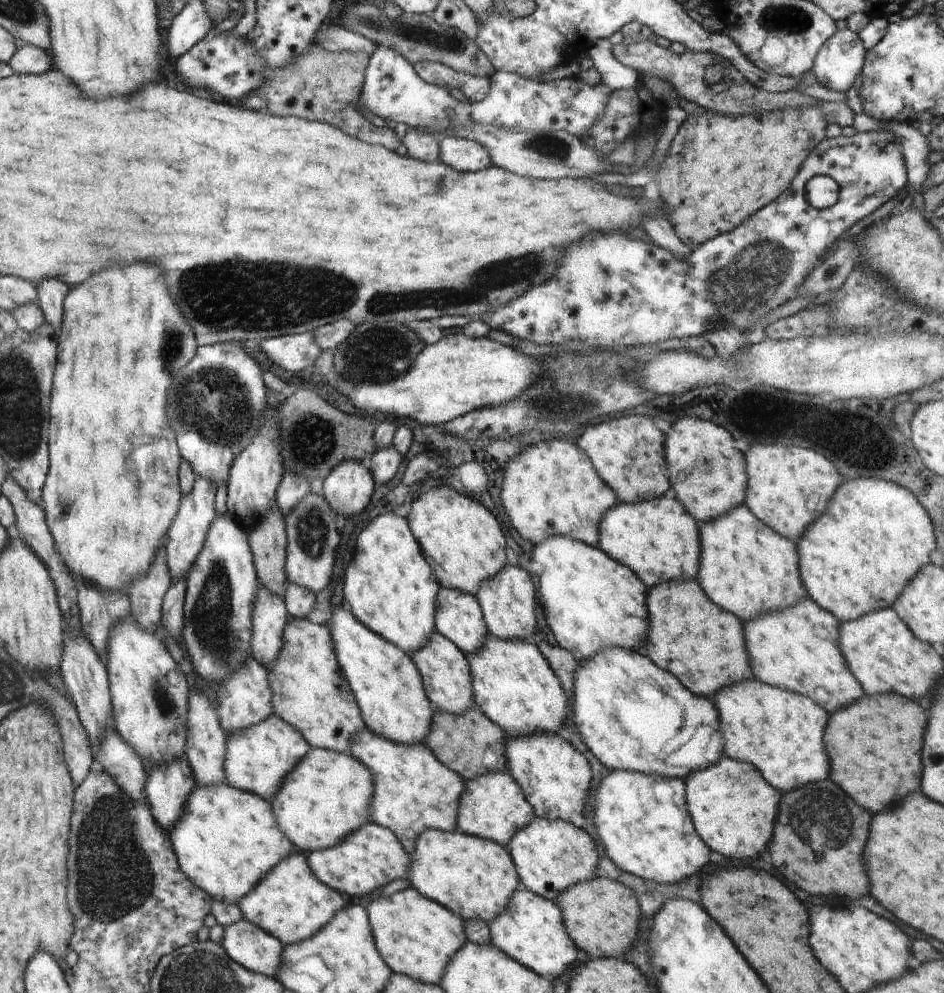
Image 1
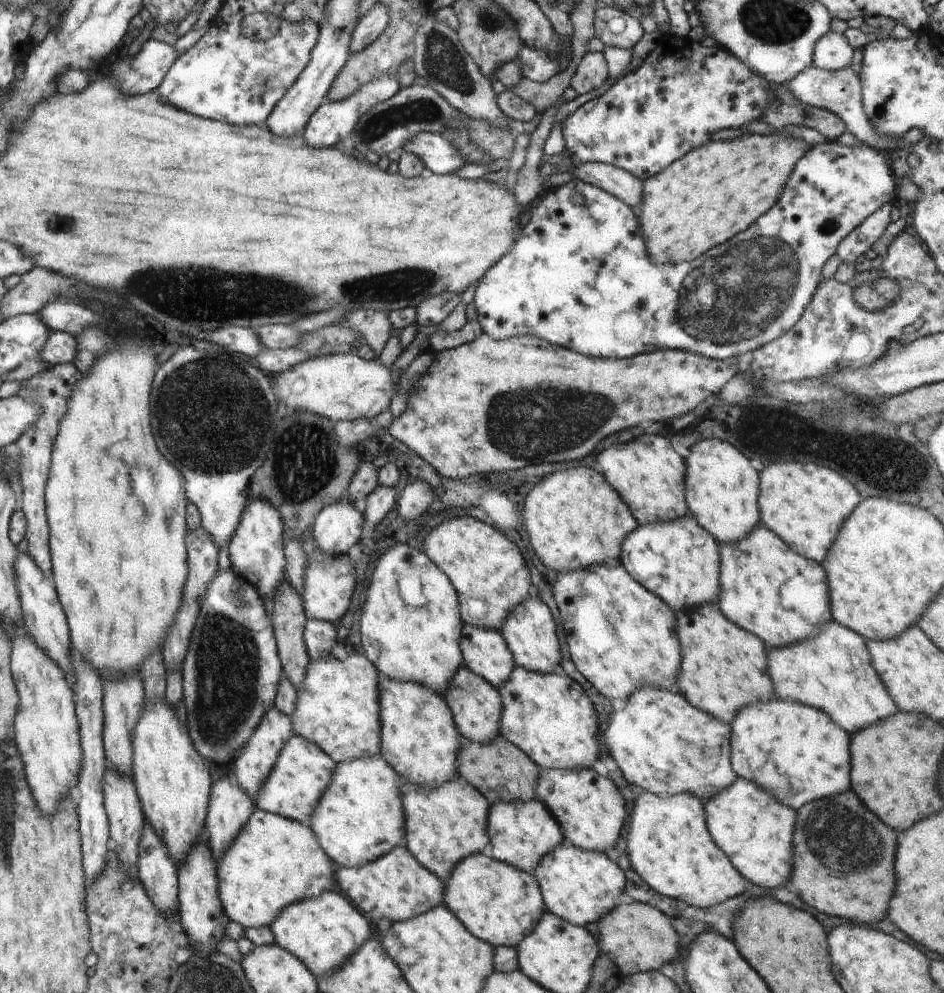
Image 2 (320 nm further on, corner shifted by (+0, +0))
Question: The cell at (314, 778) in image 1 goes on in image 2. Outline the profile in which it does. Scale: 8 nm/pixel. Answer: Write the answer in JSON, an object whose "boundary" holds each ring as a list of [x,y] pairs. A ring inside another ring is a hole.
{"boundary":[[[382,757],[354,759],[352,761],[339,763],[337,765],[335,772],[333,773],[333,778],[331,779],[331,784],[328,786],[328,789],[322,796],[322,799],[320,800],[318,807],[315,809],[315,812],[311,815],[309,825],[312,832],[314,832],[314,836],[318,838],[318,844],[320,844],[320,848],[324,850],[326,856],[328,856],[328,858],[330,858],[330,860],[332,860],[334,864],[341,865],[347,868],[364,866],[364,864],[368,864],[368,862],[372,862],[372,860],[376,860],[376,858],[380,858],[380,856],[388,854],[388,852],[390,852],[392,848],[396,848],[396,846],[407,847],[404,832],[404,824],[406,824],[406,818],[405,811],[403,810],[401,791],[399,790],[401,782],[402,778],[383,760]]]}

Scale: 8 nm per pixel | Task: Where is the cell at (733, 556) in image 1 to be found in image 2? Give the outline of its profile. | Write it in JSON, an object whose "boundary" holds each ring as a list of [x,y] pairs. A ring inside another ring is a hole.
{"boundary":[[[756,524],[740,542],[719,542],[718,606],[735,626],[754,634],[766,647],[810,640],[832,622],[828,580],[821,564],[792,550],[772,530]]]}

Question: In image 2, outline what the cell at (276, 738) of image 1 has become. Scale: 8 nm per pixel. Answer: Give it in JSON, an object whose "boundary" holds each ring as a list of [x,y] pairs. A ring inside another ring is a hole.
{"boundary":[[[293,734],[278,756],[278,761],[254,804],[257,809],[309,826],[311,815],[331,784],[336,768],[337,765],[316,744]]]}

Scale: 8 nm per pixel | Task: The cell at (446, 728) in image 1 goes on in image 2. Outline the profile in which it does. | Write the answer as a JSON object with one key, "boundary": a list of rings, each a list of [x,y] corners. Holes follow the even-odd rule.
{"boundary":[[[501,735],[488,744],[479,744],[466,738],[460,738],[460,750],[456,754],[457,774],[468,782],[483,798],[492,805],[496,802],[535,800],[534,788],[541,767],[533,762],[518,746]]]}

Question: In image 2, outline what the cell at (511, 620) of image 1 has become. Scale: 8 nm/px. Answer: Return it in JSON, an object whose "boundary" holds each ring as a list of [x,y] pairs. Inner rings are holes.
{"boundary":[[[526,598],[518,606],[508,610],[508,617],[500,632],[506,647],[514,656],[515,665],[533,672],[542,672],[542,674],[559,671],[562,654],[560,654],[560,644],[556,636],[556,624],[550,608],[540,598],[537,600]]]}

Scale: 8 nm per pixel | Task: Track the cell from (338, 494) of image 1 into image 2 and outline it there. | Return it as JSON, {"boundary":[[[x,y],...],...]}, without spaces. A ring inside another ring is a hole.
{"boundary":[[[345,498],[324,506],[312,527],[315,549],[326,554],[345,554],[361,540],[364,522],[364,512],[358,512],[354,502]]]}

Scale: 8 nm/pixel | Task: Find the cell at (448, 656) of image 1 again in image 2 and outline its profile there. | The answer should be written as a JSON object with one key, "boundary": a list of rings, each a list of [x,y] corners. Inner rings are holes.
{"boundary":[[[464,665],[460,666],[458,672],[454,674],[454,678],[450,680],[450,686],[440,695],[446,702],[452,714],[456,732],[461,734],[461,737],[479,744],[488,744],[500,735],[502,698],[497,692],[497,688],[489,684],[482,676],[474,674]]]}

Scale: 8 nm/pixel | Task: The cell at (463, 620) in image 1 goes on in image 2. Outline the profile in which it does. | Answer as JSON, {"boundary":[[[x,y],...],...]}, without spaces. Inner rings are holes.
{"boundary":[[[464,624],[458,644],[460,644],[464,666],[472,670],[474,674],[482,676],[492,686],[497,688],[510,678],[515,666],[514,656],[506,647],[506,642],[500,631],[494,630],[494,628],[478,628],[478,626]]]}

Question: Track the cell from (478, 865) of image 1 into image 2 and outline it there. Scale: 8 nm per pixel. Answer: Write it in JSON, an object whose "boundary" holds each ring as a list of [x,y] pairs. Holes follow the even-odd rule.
{"boundary":[[[476,852],[462,858],[454,864],[448,880],[445,882],[443,904],[460,920],[460,923],[476,938],[492,946],[510,946],[517,948],[518,942],[532,932],[540,916],[546,911],[538,882],[532,872],[523,872],[500,860],[491,858],[487,852]]]}

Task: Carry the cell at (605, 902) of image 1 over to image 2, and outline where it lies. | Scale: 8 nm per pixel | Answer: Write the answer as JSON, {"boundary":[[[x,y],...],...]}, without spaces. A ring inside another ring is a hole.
{"boundary":[[[632,902],[616,904],[608,914],[604,914],[595,925],[599,952],[612,959],[622,976],[659,969],[676,960],[679,955],[678,932],[674,930],[670,918],[652,906]]]}

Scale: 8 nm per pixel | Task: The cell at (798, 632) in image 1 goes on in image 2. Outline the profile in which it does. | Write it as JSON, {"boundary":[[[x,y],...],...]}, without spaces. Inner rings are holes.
{"boundary":[[[834,620],[827,623],[818,636],[814,636],[810,640],[794,642],[794,644],[780,646],[780,648],[767,647],[766,666],[770,682],[774,686],[775,698],[800,702],[800,704],[818,708],[837,726],[842,726],[842,730],[846,730],[848,734],[858,732],[878,720],[884,720],[884,718],[898,714],[898,706],[890,698],[890,694],[888,694],[886,686],[882,684],[882,680],[878,678],[876,670],[872,668],[870,654],[868,654],[864,639]]]}

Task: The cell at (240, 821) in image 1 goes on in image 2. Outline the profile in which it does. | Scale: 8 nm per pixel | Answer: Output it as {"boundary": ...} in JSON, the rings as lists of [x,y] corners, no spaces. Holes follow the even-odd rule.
{"boundary":[[[261,809],[254,810],[232,846],[217,861],[218,894],[229,921],[243,928],[270,926],[290,904],[337,890],[333,863],[309,826]]]}

